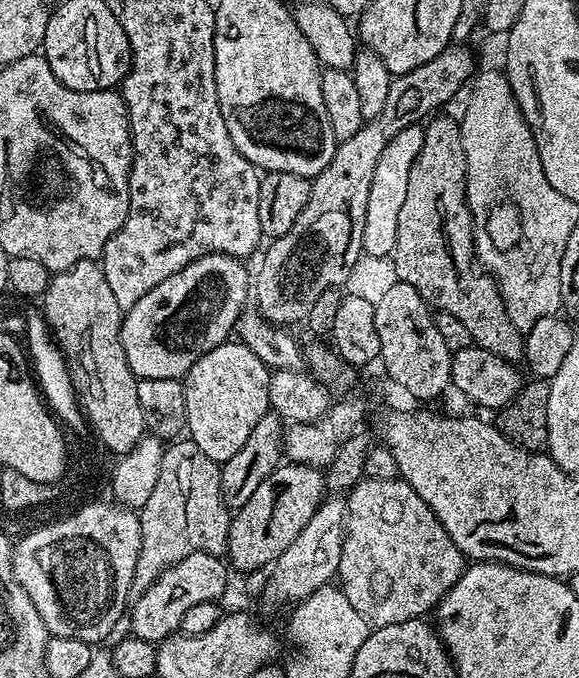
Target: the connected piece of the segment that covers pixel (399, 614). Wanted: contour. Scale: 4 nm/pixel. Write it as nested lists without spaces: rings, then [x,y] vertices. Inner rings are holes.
[[[365,478],[353,486],[346,499],[347,516],[338,584],[346,598],[350,598],[350,606],[354,606],[354,610],[358,610],[358,614],[362,614],[369,625],[377,628],[427,617],[451,590],[454,582],[462,578],[466,567],[464,552],[454,546],[442,522],[438,522],[434,510],[430,510],[430,506],[418,498],[418,494],[405,480]]]

